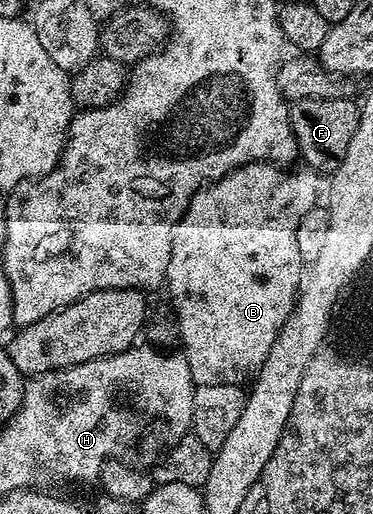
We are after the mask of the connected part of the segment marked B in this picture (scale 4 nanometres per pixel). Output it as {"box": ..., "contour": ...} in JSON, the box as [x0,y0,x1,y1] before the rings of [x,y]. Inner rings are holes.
{"box":[165,161,318,386],"contour":[[[254,161],[247,165],[241,165],[233,169],[225,177],[218,177],[216,181],[198,188],[197,193],[191,199],[187,211],[177,220],[173,226],[171,235],[171,263],[167,263],[165,272],[165,285],[169,289],[169,297],[173,300],[173,313],[176,332],[179,334],[180,348],[185,354],[187,363],[191,367],[194,386],[198,385],[239,385],[244,386],[250,379],[256,378],[257,372],[263,367],[267,359],[267,351],[271,351],[271,343],[275,343],[275,335],[287,323],[287,319],[293,313],[293,306],[297,304],[297,294],[301,287],[303,276],[303,262],[299,255],[299,246],[295,243],[295,231],[299,231],[299,219],[307,215],[313,206],[318,204],[316,172],[301,167],[298,173],[288,173],[288,168],[274,165],[268,161]]]}

